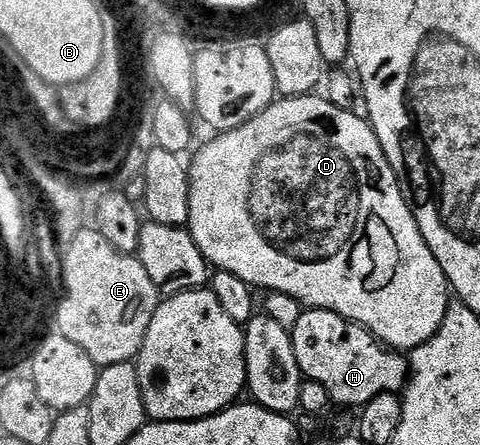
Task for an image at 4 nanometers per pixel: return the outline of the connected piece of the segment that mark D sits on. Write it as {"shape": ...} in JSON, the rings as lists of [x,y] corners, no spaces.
{"shape":[[[317,93],[291,95],[274,98],[272,105],[263,109],[263,113],[251,117],[251,121],[212,137],[214,139],[210,143],[196,148],[197,156],[194,157],[193,163],[191,159],[188,164],[191,213],[187,224],[189,236],[195,241],[195,245],[199,245],[203,257],[210,265],[218,271],[234,274],[253,289],[262,287],[265,291],[290,295],[295,302],[302,303],[302,308],[339,313],[355,321],[360,327],[366,327],[379,342],[392,347],[394,351],[412,353],[416,347],[435,337],[439,325],[443,325],[443,317],[451,302],[451,288],[439,261],[435,261],[435,253],[427,249],[427,241],[423,241],[423,233],[419,233],[412,206],[368,119],[359,118],[354,110],[333,105],[328,98]]]}

